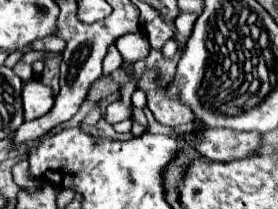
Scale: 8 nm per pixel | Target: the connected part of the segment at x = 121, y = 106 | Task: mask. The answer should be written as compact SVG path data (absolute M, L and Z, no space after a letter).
M123 63L121 69L127 75L127 81L121 87L121 99L113 101L105 109L105 121L109 125L115 125L119 121L125 121L131 117L131 93L135 91L135 73L133 73L133 63Z

